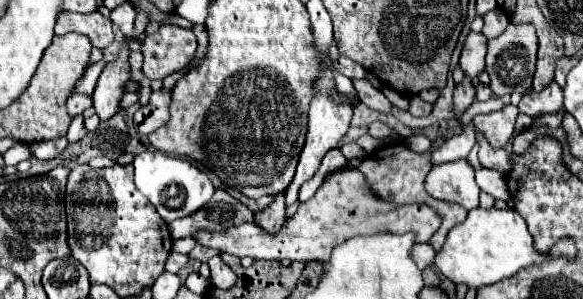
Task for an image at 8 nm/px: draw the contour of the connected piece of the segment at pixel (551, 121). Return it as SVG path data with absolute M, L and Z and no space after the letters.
M555 113L555 115L541 115L535 119L533 127L539 127L539 125L547 125L547 127L559 127L563 121L563 115L561 113Z

